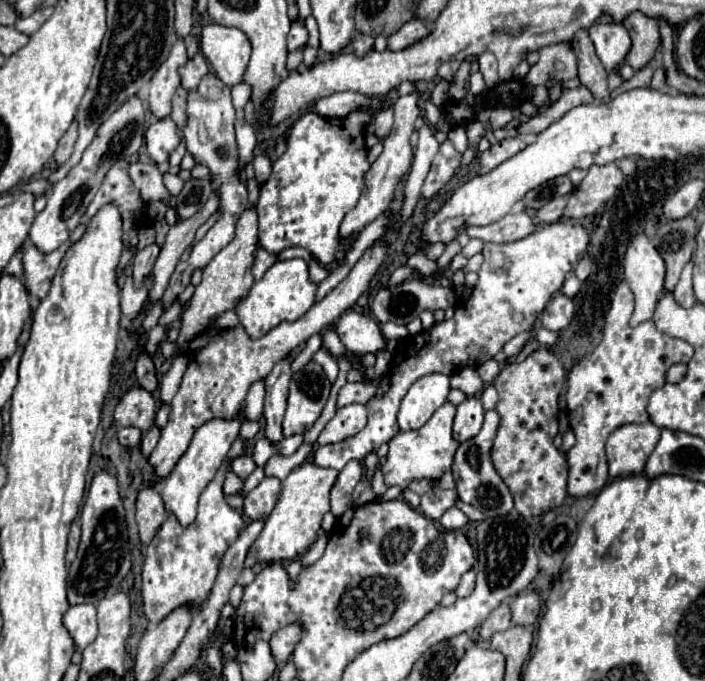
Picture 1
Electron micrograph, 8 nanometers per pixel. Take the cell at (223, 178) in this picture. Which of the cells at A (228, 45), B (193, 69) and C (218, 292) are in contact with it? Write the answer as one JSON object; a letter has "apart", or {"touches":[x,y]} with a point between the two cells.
{"A":{"touches":[220,79]},"B":{"touches":[199,82]},"C":{"touches":[229,242]}}

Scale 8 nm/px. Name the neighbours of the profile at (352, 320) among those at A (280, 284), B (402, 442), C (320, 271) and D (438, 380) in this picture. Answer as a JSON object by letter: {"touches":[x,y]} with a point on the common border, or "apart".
{"A":"apart","B":"apart","C":"apart","D":"apart"}

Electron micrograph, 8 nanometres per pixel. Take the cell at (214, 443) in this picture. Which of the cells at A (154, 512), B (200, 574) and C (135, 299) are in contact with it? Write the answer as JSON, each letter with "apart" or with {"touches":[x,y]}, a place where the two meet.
{"A":{"touches":[163,500]},"B":{"touches":[198,501]},"C":"apart"}

